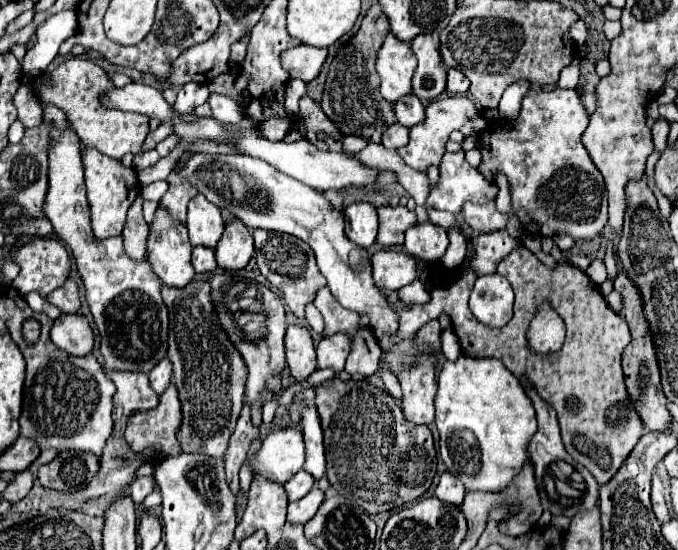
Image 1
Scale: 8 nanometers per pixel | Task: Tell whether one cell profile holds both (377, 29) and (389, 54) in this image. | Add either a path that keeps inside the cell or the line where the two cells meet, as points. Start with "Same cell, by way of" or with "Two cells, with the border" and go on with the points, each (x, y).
Two cells, with the border (390, 31), (385, 38), (383, 47), (379, 50), (376, 69), (380, 76), (381, 96), (387, 102), (394, 105)

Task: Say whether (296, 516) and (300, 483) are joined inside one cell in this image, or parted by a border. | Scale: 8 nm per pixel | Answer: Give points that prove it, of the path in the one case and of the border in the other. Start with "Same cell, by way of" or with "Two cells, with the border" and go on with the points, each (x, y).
Two cells, with the border (290, 502), (296, 502), (297, 500), (304, 498), (316, 486)

